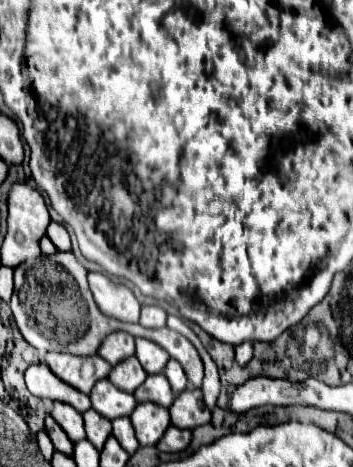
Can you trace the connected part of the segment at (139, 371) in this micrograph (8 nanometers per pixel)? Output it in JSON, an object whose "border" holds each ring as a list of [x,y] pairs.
{"border":[[[130,356],[112,368],[108,380],[116,388],[132,394],[146,380],[146,372],[144,368],[140,368],[140,362],[136,360],[136,356]]]}

